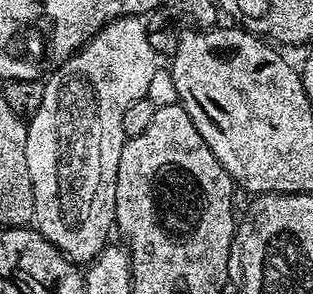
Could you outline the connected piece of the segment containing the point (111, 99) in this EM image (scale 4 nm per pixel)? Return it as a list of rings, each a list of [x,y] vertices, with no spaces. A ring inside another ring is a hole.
[[[140,17],[114,18],[112,22],[106,22],[99,33],[94,34],[76,54],[71,55],[63,65],[58,66],[55,72],[50,73],[44,79],[43,104],[39,104],[39,108],[33,113],[33,117],[28,119],[27,172],[31,176],[31,188],[33,189],[33,222],[35,223],[35,229],[55,249],[61,251],[70,262],[78,264],[92,262],[97,253],[110,241],[109,230],[111,234],[117,221],[115,216],[115,180],[119,172],[119,156],[123,152],[126,139],[123,132],[123,112],[127,112],[127,108],[131,108],[131,104],[135,104],[141,98],[146,97],[151,78],[159,67],[159,61],[157,61],[156,52],[153,51],[151,39],[153,38],[147,29],[146,23]]]

